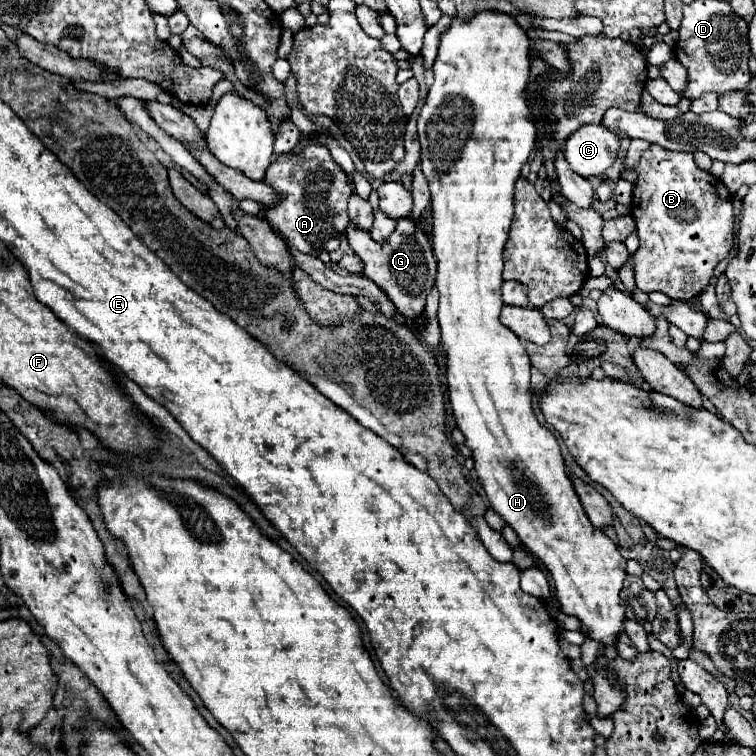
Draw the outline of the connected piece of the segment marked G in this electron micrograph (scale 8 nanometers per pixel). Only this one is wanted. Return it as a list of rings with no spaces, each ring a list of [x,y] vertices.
[[[406,217],[398,221],[394,233],[382,245],[364,247],[364,231],[356,223],[348,223],[346,239],[352,251],[364,261],[364,275],[372,279],[388,295],[394,307],[408,319],[422,317],[426,307],[426,297],[436,277],[436,259],[424,231]]]

